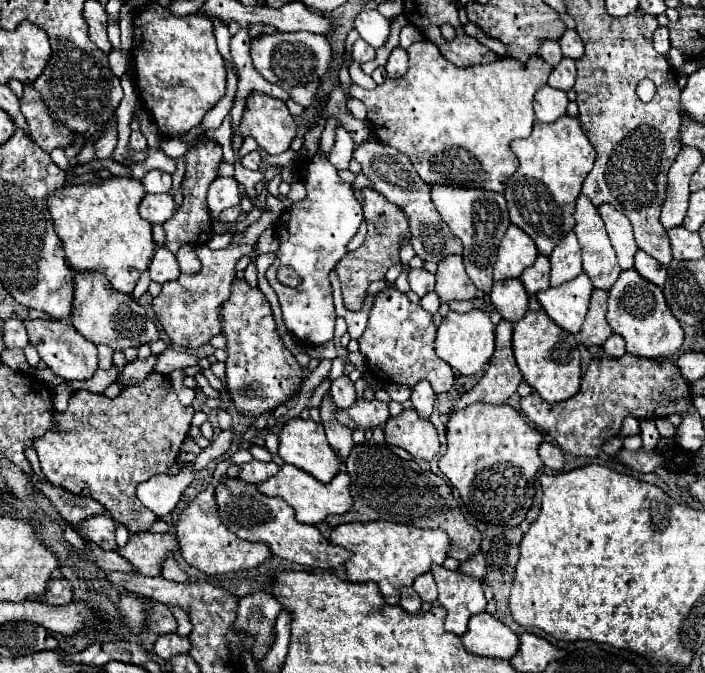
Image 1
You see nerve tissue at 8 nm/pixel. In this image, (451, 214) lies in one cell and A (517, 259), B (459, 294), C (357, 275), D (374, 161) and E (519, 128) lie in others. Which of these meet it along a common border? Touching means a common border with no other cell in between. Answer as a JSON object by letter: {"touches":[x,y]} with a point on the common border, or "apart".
{"A":{"touches":[497,254]},"B":{"touches":[467,274]},"C":"apart","D":{"touches":[444,221]},"E":{"touches":[468,188]}}

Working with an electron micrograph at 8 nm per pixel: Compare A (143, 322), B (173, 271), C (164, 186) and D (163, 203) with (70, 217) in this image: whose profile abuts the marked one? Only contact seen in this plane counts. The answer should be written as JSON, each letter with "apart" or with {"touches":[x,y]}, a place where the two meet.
{"A":{"touches":[107,279]},"B":{"touches":[151,258]},"C":{"touches":[143,186]},"D":{"touches":[140,214]}}

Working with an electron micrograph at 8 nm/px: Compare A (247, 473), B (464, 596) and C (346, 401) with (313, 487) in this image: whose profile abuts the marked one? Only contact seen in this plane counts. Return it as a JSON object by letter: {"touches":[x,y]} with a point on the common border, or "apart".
{"A":{"touches":[270,476]},"B":"apart","C":"apart"}

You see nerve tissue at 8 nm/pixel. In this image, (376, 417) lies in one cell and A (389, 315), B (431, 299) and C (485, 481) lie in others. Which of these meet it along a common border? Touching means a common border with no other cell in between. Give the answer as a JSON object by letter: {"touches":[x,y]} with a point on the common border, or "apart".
{"A":"apart","B":"apart","C":"apart"}

